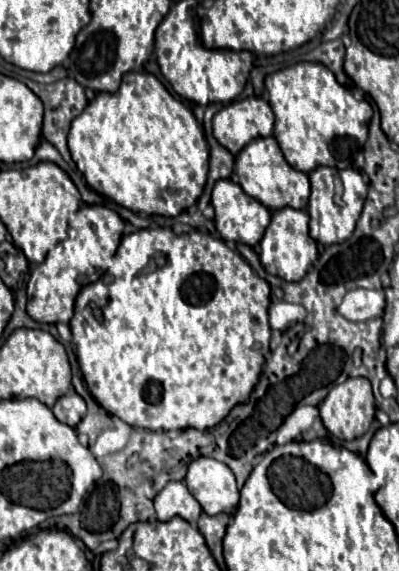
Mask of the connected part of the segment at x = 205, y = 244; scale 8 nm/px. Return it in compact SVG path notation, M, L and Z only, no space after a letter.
M166 227L146 228L124 235L108 269L112 269L112 283L100 281L94 285L86 285L78 293L74 317L70 319L70 329L72 329L76 357L84 381L90 393L94 395L94 399L110 415L118 415L130 427L140 427L150 431L170 431L170 429L188 429L188 427L202 431L218 425L234 405L248 403L248 397L258 383L264 365L264 353L262 353L264 345L270 343L270 325L268 325L270 285L264 279L260 279L234 249L230 249L222 239L214 239L210 233L200 233L199 230L193 230L186 235L176 235L172 229Z

